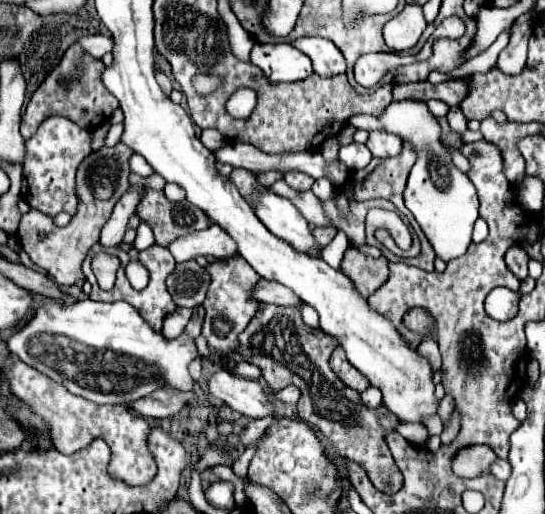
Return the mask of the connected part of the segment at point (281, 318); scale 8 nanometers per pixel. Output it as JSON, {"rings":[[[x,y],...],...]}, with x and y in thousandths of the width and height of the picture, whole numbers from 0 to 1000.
{"rings":[[[477,593],[477,605],[459,625],[459,632],[437,656],[437,679],[448,702],[470,710],[481,722],[492,753],[514,761],[525,749],[543,749],[554,761],[547,784],[547,811],[591,839],[613,870],[620,870],[624,889],[639,889],[657,901],[683,944],[701,959],[727,959],[738,947],[738,920],[719,893],[712,866],[705,862],[708,842],[719,842],[734,819],[705,788],[679,796],[664,784],[661,765],[635,753],[617,726],[606,718],[602,698],[613,671],[613,656],[598,656],[587,640],[565,636],[543,597],[510,597],[510,593]]]}

